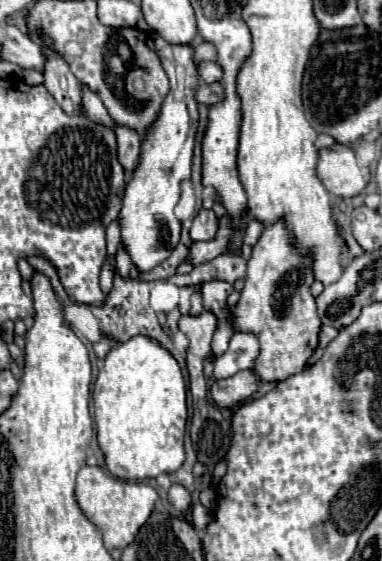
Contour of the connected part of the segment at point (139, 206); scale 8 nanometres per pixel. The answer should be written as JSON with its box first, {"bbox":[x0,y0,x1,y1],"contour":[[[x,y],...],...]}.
{"bbox":[119,35,199,271],"contour":[[[155,35],[155,51],[169,77],[171,89],[167,99],[163,101],[157,121],[143,139],[141,161],[127,183],[123,207],[119,213],[121,239],[139,271],[151,271],[155,265],[165,261],[179,243],[181,223],[175,217],[173,209],[181,193],[179,183],[191,177],[193,143],[199,127],[199,111],[195,99],[195,87],[199,87],[199,73],[193,47],[169,45],[165,39]]]}

